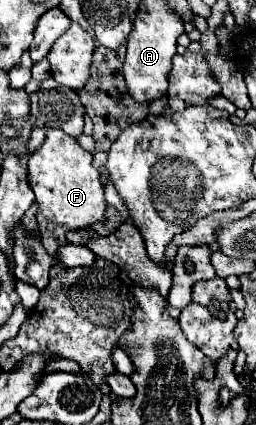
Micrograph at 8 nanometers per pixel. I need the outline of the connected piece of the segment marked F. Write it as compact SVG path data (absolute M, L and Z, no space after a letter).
M46 128L44 144L28 158L28 182L36 194L40 240L48 254L54 254L56 246L66 242L64 236L68 230L90 228L94 222L104 220L108 204L100 172L92 164L92 154L86 152L76 138L62 130Z

